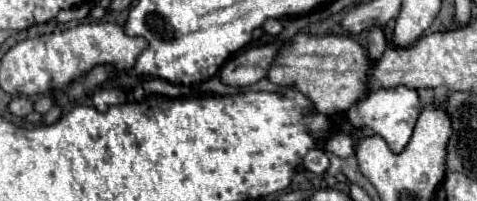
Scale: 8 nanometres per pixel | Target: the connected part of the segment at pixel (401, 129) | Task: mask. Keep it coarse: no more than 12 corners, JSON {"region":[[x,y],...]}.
{"region":[[371,91],[347,111],[393,153],[411,139],[421,113],[417,91]]}

